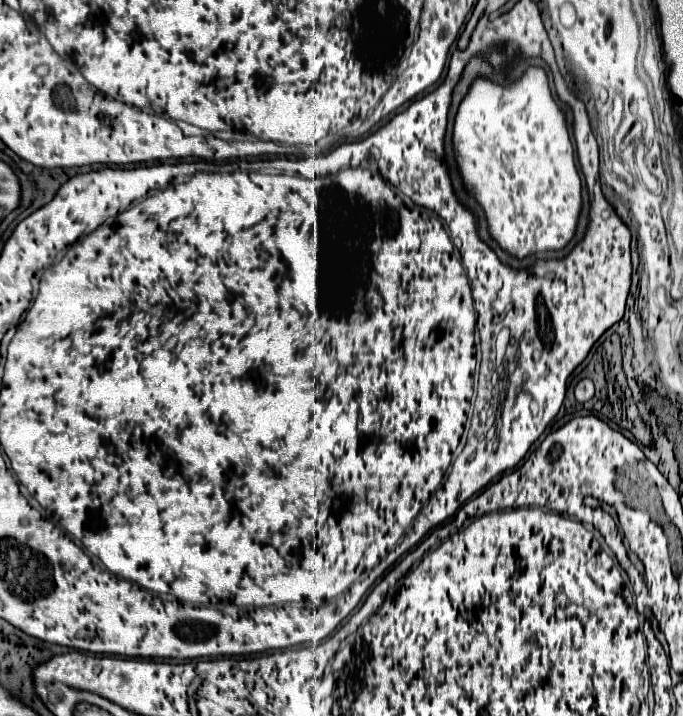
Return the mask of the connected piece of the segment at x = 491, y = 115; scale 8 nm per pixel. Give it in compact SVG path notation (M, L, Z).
M528 68L526 76L520 78L516 86L476 80L458 108L452 140L464 184L476 194L478 202L486 210L490 234L504 250L524 258L530 252L560 250L572 240L582 206L582 182L574 164L574 148L566 128L566 118L552 98L548 78L542 68Z

